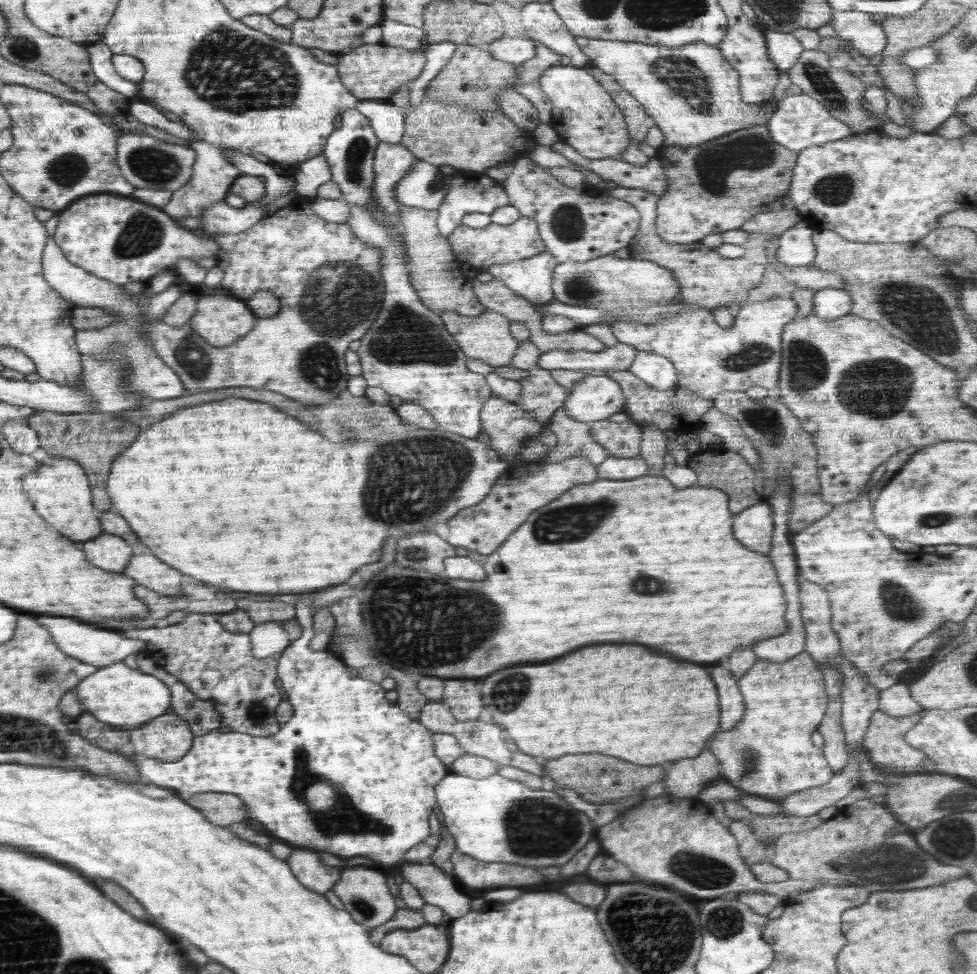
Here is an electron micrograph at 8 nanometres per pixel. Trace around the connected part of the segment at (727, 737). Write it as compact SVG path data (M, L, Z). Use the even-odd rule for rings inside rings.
M804 650L790 657L790 660L778 664L756 659L754 666L740 678L738 686L744 696L746 716L732 732L722 732L710 746L710 750L722 765L724 781L753 796L776 800L806 789L824 786L834 772L822 755L822 750L814 746L811 736L825 718L829 700L825 692L824 675L814 658Z

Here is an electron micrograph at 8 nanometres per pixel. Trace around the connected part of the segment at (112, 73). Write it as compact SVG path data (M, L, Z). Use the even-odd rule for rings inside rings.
M101 41L87 47L92 57L93 72L97 75L97 79L105 82L117 93L122 93L125 97L129 97L132 100L136 99L140 84L126 80L126 78L122 78L116 73L114 65L112 65L113 51L109 45Z

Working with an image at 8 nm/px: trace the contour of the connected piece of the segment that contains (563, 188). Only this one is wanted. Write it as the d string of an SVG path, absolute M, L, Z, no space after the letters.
M518 158L506 180L501 183L508 195L509 204L518 209L522 217L534 220L541 240L559 263L566 261L586 262L614 251L627 248L639 230L640 214L632 204L610 196L604 188L584 184L580 187L569 187L554 178L545 168L534 164L531 159Z

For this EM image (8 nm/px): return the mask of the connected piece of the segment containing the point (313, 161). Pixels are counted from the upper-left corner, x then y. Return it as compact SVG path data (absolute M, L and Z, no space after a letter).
M318 155L300 164L300 168L295 174L296 188L298 196L306 199L315 199L316 190L331 178L330 167L324 155Z

